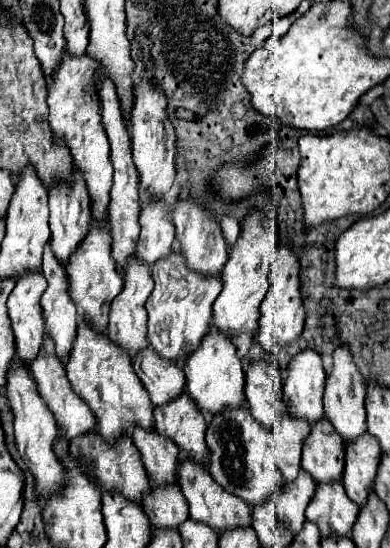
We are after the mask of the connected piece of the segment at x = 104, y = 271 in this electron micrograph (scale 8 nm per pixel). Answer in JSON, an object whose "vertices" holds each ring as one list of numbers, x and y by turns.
{"vertices":[[104,218,104,228,100,228,100,224,92,220,92,232,88,232,84,244,80,244,80,248,72,254,72,260,68,260,72,300,78,306,80,314,84,314,86,322,98,332,106,330,110,302,120,294,120,288,124,284,120,272,116,272,116,262,112,260,110,244,112,244,112,234,108,232,108,218]]}

